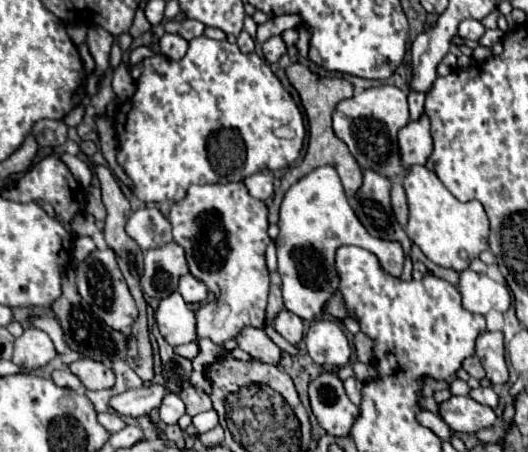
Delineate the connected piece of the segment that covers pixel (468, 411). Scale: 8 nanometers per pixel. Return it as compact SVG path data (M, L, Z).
M452 395L448 401L438 403L440 417L448 423L454 433L478 433L484 427L492 427L496 415L490 407L480 405L470 395Z

